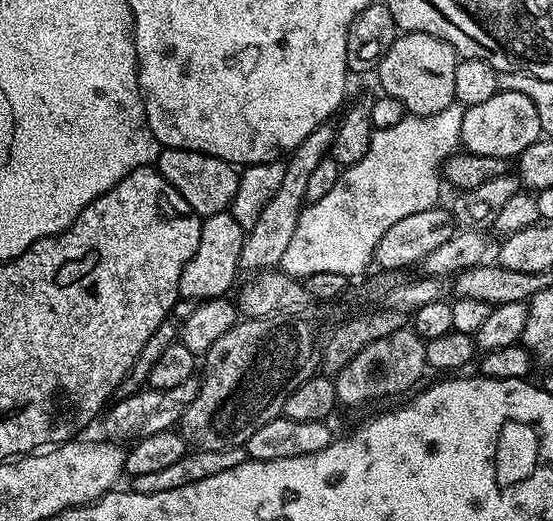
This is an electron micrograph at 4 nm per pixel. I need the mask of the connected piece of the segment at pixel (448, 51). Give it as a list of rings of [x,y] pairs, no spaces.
[[[408,31],[396,34],[393,45],[389,45],[385,57],[379,62],[377,76],[379,75],[379,83],[383,86],[382,94],[397,97],[406,114],[436,115],[455,102],[453,73],[458,64],[459,59],[453,45],[429,33]]]

